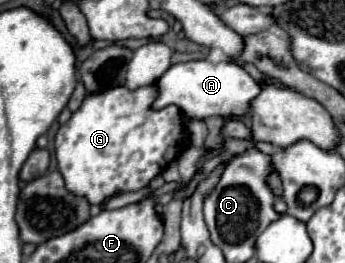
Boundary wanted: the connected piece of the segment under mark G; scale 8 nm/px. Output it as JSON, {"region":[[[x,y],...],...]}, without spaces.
{"region":[[[156,83],[138,87],[134,91],[126,85],[116,85],[102,93],[88,95],[80,109],[72,113],[70,121],[60,125],[56,133],[56,161],[70,193],[78,193],[78,197],[86,197],[92,205],[100,205],[104,199],[110,199],[118,193],[130,193],[148,187],[156,175],[160,175],[174,159],[180,157],[190,139],[184,127],[182,111],[176,105],[152,109],[154,97],[158,97]]]}

